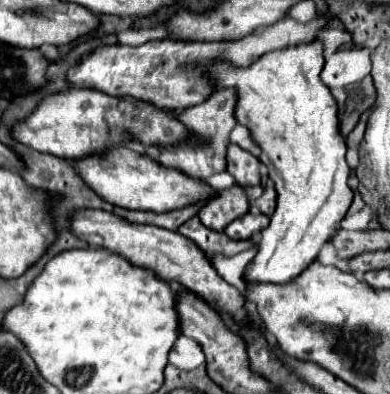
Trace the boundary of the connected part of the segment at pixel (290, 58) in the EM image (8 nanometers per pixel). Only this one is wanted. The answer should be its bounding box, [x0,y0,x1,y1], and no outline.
[205,41,353,283]

